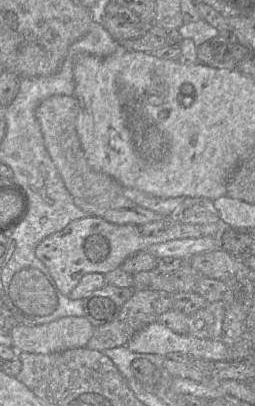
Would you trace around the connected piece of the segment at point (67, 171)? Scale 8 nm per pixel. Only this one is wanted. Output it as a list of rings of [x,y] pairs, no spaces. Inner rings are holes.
[[[53,95],[53,96],[50,96],[46,99],[44,99],[40,104],[39,106],[37,107],[36,109],[36,118],[40,124],[40,127],[41,127],[41,132],[42,132],[42,135],[43,135],[43,138],[44,138],[44,143],[45,143],[45,146],[46,146],[46,149],[54,163],[54,165],[56,166],[63,182],[64,182],[64,185],[66,187],[66,189],[68,190],[68,192],[70,193],[70,195],[72,196],[72,199],[73,199],[73,202],[74,204],[80,208],[81,210],[83,210],[84,212],[86,212],[87,216],[96,216],[96,217],[101,217],[103,218],[104,220],[110,222],[110,223],[113,223],[113,224],[133,224],[133,225],[141,225],[141,224],[144,224],[144,223],[147,223],[147,222],[151,222],[151,221],[157,221],[157,220],[161,220],[163,218],[166,218],[166,217],[163,217],[161,216],[160,214],[152,211],[152,210],[149,210],[149,209],[146,209],[146,208],[143,208],[139,205],[137,205],[136,203],[134,203],[133,201],[131,201],[129,198],[127,198],[125,195],[124,195],[124,192],[123,192],[123,187],[116,181],[114,180],[112,177],[110,177],[109,175],[105,174],[105,173],[102,173],[102,172],[99,172],[99,171],[96,171],[95,169],[93,169],[90,164],[88,163],[86,157],[85,157],[85,154],[83,152],[83,149],[81,147],[81,143],[80,143],[80,140],[79,140],[79,137],[77,135],[77,130],[76,130],[76,121],[77,121],[77,118],[79,116],[79,113],[80,113],[80,102],[79,100],[74,97],[74,96],[67,96],[67,95]]]

